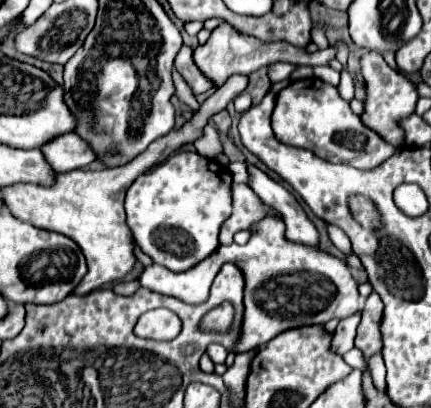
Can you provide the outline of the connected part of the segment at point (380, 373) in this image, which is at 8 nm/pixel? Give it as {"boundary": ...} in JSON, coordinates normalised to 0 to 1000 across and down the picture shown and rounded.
{"boundary":[[[875,865],[875,870],[865,870],[856,880],[856,900],[861,900],[861,924],[865,924],[870,949],[879,949],[879,958],[893,958],[898,953],[898,939],[893,939],[893,890],[889,890],[884,865]]]}

